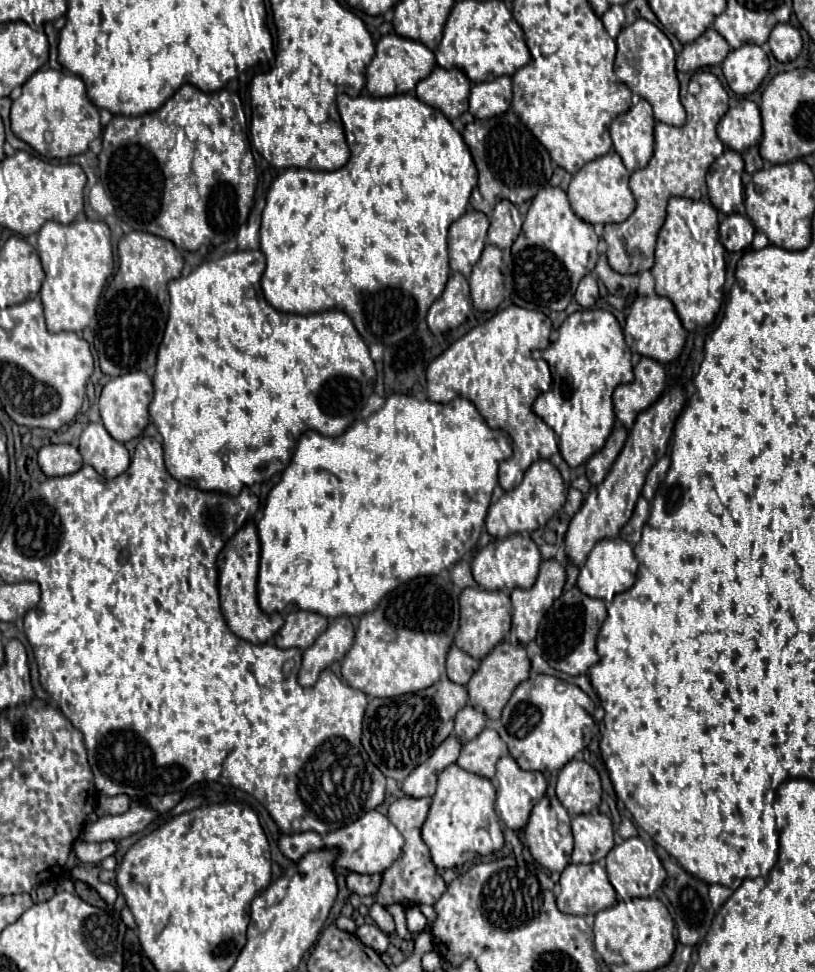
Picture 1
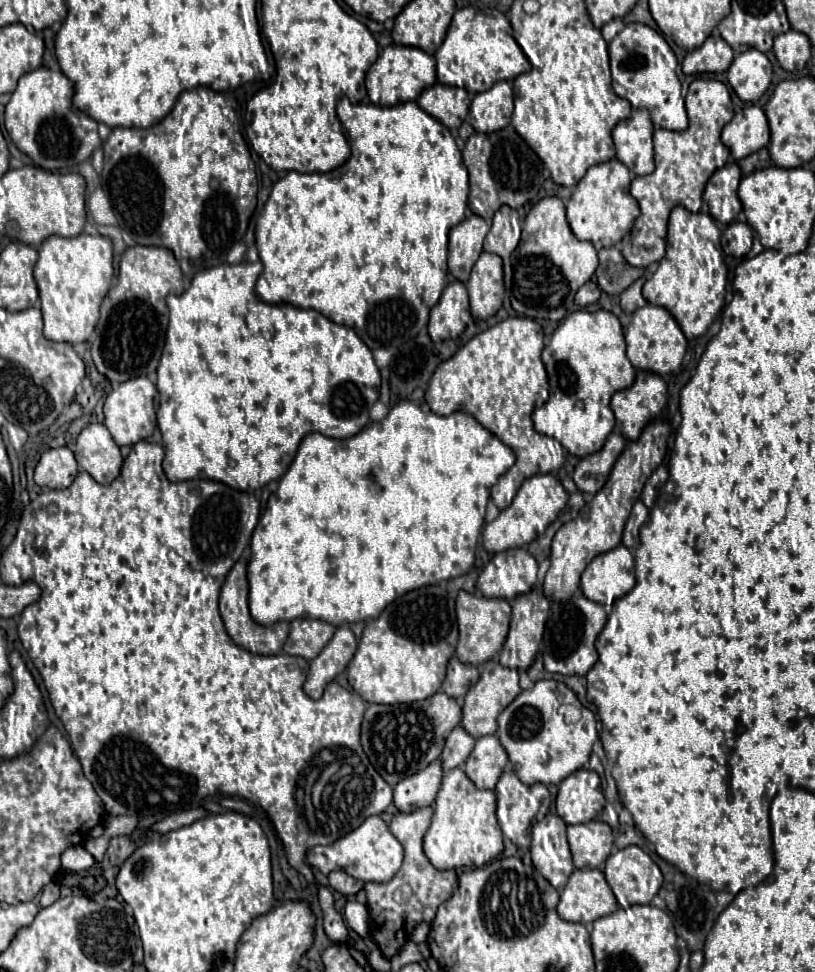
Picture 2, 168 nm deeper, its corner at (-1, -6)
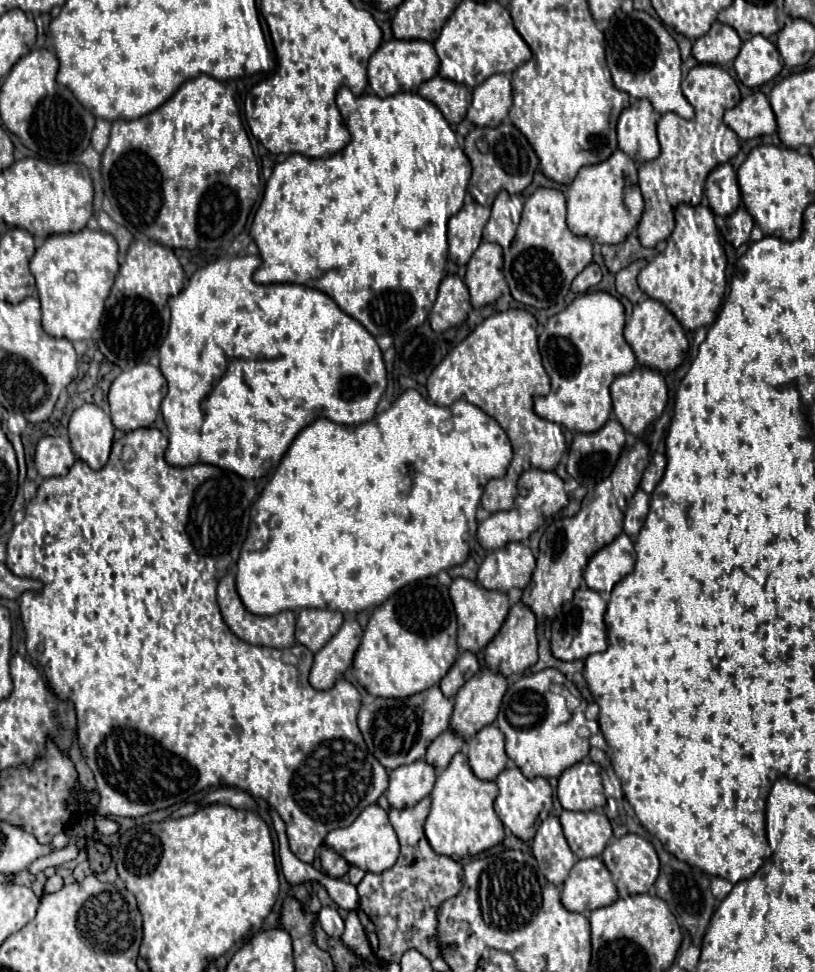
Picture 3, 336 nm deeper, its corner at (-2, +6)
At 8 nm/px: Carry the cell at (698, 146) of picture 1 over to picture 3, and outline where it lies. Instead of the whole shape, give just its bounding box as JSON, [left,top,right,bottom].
[638,65,740,247]

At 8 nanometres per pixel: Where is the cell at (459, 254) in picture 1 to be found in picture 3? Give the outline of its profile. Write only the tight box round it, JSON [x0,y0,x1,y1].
[448,199,490,265]

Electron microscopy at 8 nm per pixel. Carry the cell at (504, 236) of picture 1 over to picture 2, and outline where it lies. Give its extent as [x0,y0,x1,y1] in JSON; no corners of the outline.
[483,205,521,294]

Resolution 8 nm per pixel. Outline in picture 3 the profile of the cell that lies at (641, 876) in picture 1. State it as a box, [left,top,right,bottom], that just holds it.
[602,835,658,897]

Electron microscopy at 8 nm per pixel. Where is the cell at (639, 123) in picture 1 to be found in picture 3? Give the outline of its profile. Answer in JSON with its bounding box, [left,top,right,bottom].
[618,99,660,163]

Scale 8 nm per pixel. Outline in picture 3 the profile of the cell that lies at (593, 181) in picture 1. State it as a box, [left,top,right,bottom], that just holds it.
[568,151,644,245]

